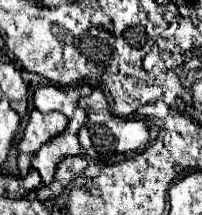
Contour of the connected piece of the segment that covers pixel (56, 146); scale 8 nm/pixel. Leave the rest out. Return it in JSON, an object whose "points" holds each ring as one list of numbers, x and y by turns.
{"points":[[77,107,73,119,69,121,69,127,57,135,55,139,51,139,49,143,45,143,33,157,31,163,33,167,37,167,37,171,41,173,43,183,53,183,57,165,65,159,65,157,75,157,75,155,85,155,85,151,81,149,81,143,77,141,77,129,81,129,81,125,85,125,85,109]]}

